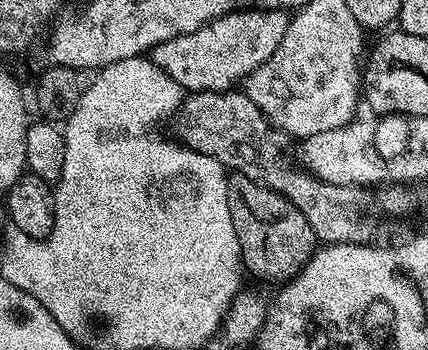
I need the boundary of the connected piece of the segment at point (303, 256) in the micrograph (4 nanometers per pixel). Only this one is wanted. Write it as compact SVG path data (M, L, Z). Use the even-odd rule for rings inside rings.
M236 172L229 174L227 184L227 204L231 208L231 224L235 224L235 236L239 236L239 248L241 260L246 271L249 270L257 278L266 278L276 284L288 283L290 278L301 273L301 269L309 263L309 257L318 249L319 243L311 224L307 222L307 216L297 210L291 200L284 197L271 187L261 182L251 180L245 174Z

